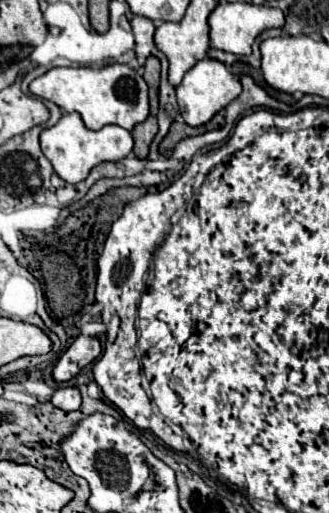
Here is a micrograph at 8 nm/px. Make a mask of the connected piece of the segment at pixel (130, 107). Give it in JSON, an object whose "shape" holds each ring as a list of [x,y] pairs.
{"shape":[[[111,64],[105,68],[51,68],[49,72],[33,80],[29,90],[43,100],[55,102],[61,112],[77,112],[89,130],[99,130],[107,124],[117,124],[125,130],[133,130],[149,116],[147,84],[139,72],[131,70],[125,64]]]}

